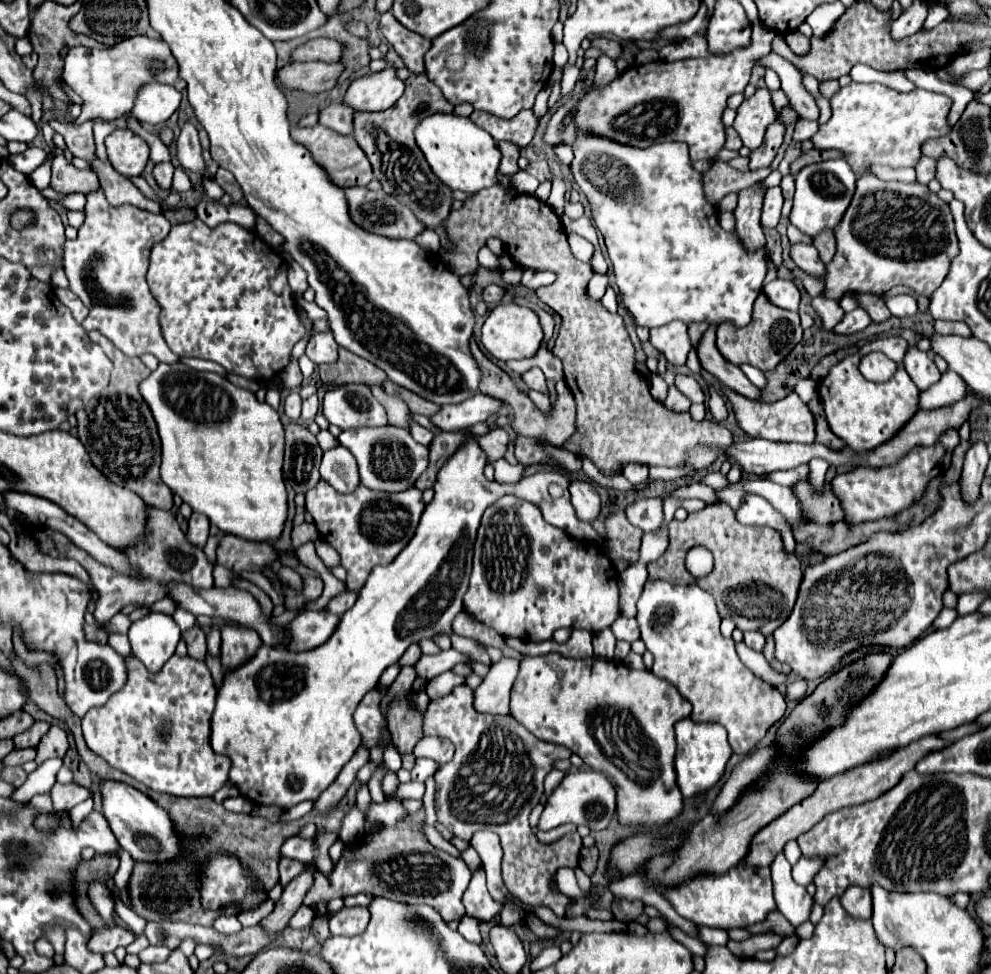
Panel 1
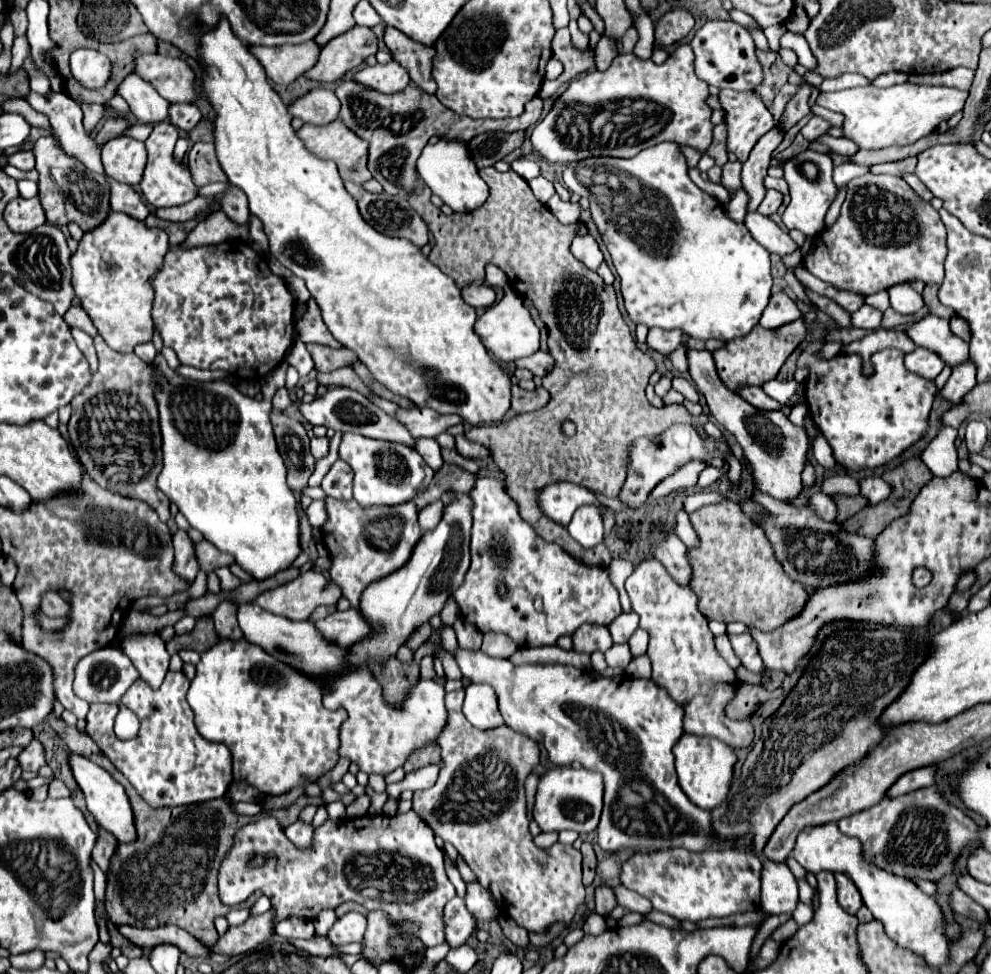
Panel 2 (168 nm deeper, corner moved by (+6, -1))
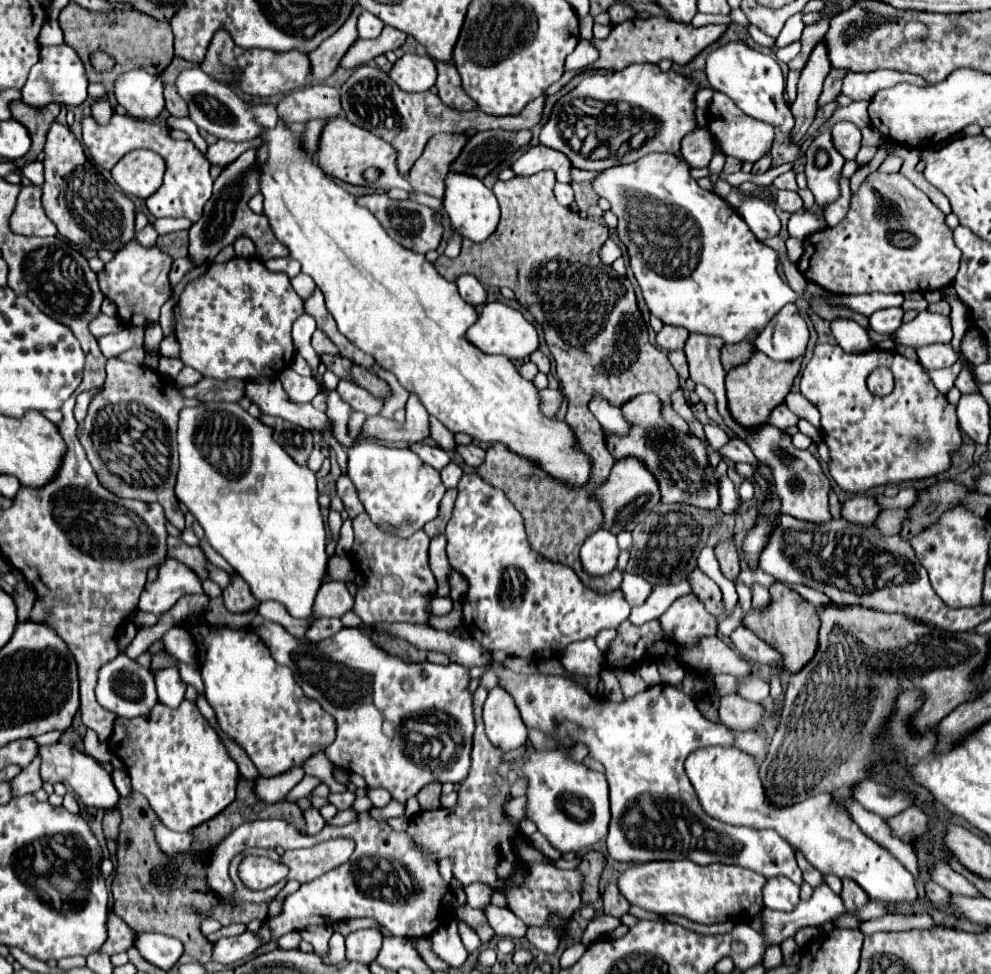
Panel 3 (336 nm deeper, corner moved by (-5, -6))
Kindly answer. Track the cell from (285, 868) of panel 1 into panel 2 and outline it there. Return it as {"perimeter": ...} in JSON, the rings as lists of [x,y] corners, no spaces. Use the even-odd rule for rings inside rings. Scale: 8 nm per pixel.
{"perimeter":[[[412,809],[406,813],[410,813],[408,823],[404,819],[404,813],[394,817],[364,815],[338,825],[328,819],[320,829],[314,831],[312,849],[306,851],[296,849],[286,839],[282,827],[274,817],[264,817],[260,821],[248,823],[238,829],[234,847],[220,867],[220,899],[226,905],[238,905],[240,901],[246,901],[256,889],[260,889],[272,901],[278,917],[276,921],[288,917],[316,919],[316,915],[324,909],[336,909],[344,901],[356,901],[368,911],[382,909],[392,919],[398,919],[400,923],[410,923],[410,931],[414,931],[428,947],[436,947],[444,943],[444,905],[456,895],[456,889],[446,877],[442,849],[436,847],[432,829],[428,829],[428,825],[424,825],[424,821],[416,817]],[[256,855],[264,859],[262,865],[252,865]]]}

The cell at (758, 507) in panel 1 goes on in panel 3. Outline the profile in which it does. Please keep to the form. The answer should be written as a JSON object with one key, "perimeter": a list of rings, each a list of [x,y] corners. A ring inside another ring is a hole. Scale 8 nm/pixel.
{"perimeter":[[[707,422],[707,424],[703,424],[703,430],[705,430],[705,438],[707,438],[707,442],[709,442],[709,446],[713,450],[719,450],[729,440],[729,436],[725,434],[725,430],[721,430],[717,424]]]}

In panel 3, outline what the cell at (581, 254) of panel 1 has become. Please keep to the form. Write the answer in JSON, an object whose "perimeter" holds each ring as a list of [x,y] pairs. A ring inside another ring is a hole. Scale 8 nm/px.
{"perimeter":[[[607,240],[607,242],[603,244],[599,256],[601,256],[601,260],[603,260],[605,264],[613,264],[613,262],[621,256],[621,248],[619,248],[613,240]]]}

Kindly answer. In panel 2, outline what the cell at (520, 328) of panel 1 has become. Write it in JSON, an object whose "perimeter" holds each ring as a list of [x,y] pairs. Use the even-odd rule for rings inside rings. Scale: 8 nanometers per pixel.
{"perimeter":[[[512,287],[506,289],[506,295],[504,295],[502,301],[494,303],[492,307],[488,307],[476,319],[474,329],[476,329],[478,337],[480,337],[480,341],[484,343],[484,347],[496,359],[500,359],[504,363],[510,363],[510,361],[516,361],[516,359],[522,359],[522,357],[530,357],[540,347],[540,331],[538,331],[536,323],[532,321],[530,311],[524,307],[522,297]]]}

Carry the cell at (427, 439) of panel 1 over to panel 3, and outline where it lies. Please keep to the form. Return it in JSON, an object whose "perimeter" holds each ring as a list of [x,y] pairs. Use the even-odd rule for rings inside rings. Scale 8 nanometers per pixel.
{"perimeter":[[[447,464],[443,470],[441,470],[441,480],[443,480],[443,484],[445,484],[445,488],[449,490],[449,488],[455,488],[457,484],[459,484],[459,478],[461,478],[461,468],[457,466],[457,464]]]}

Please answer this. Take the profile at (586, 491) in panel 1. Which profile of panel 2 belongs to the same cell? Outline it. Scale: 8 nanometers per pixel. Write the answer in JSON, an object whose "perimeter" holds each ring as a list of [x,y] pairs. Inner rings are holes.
{"perimeter":[[[582,505],[574,513],[568,531],[582,547],[594,547],[602,543],[604,525],[602,525],[600,509],[596,509],[596,505]]]}

